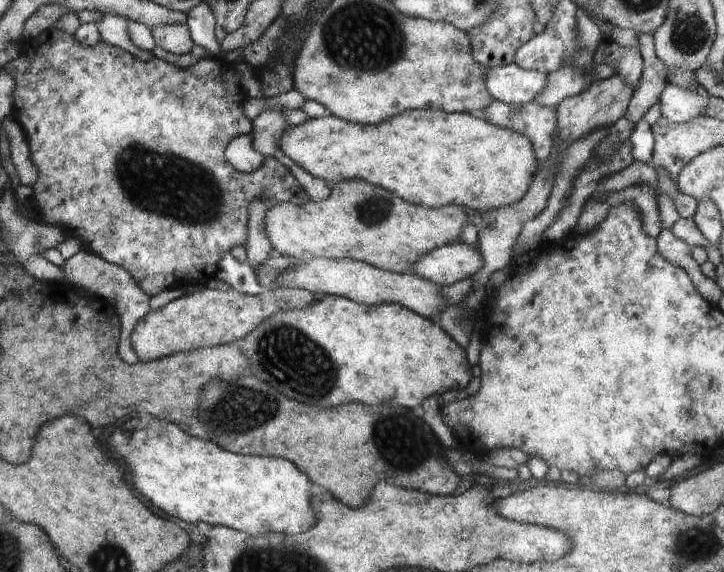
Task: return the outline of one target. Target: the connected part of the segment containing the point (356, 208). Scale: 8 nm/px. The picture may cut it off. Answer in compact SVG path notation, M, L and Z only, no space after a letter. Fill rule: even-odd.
M357 179L342 180L330 186L330 198L319 202L306 202L306 204L279 203L268 208L264 214L264 232L272 248L282 256L292 257L294 260L306 262L312 258L330 258L331 260L354 259L368 266L388 270L390 272L411 274L412 266L418 258L426 252L446 244L457 243L464 224L468 224L469 216L462 206L442 206L440 210L416 206L400 200L392 192L372 186L365 181Z

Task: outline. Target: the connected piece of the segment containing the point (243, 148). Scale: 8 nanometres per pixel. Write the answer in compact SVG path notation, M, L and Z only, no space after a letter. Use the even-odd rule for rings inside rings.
M252 134L234 138L226 149L227 162L240 173L255 174L266 158L252 147Z

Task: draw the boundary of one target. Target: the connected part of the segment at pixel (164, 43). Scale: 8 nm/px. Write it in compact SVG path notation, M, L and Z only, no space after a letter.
M186 23L184 24L163 24L152 27L151 33L155 38L155 47L166 50L174 55L190 53L195 46Z

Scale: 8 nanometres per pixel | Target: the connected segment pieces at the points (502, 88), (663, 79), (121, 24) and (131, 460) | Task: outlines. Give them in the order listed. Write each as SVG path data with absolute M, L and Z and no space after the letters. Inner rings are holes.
M515 63L508 66L486 67L486 90L500 102L527 104L546 88L548 73L540 70L523 70Z
M639 34L638 46L643 58L643 70L639 83L632 94L631 104L627 108L625 118L630 122L640 122L647 112L660 102L660 92L668 86L668 70L656 57L654 36Z
M100 13L101 17L96 23L99 28L101 41L111 46L119 47L121 50L134 55L136 59L142 61L151 60L154 56L152 52L139 50L128 37L127 22L124 17L114 13Z
M139 419L123 422L116 432L110 435L110 449L117 457L122 458L125 465L130 466L132 480L136 490L146 496L152 504L162 508L166 514L186 520L186 522L208 522L222 524L248 536L260 536L264 532L280 532L288 534L303 534L312 528L318 520L310 500L312 500L312 482L306 474L302 474L292 462L282 458L256 458L256 456L236 456L218 448L214 442L206 442L182 432L176 423L166 422L166 428L156 432L156 428Z

